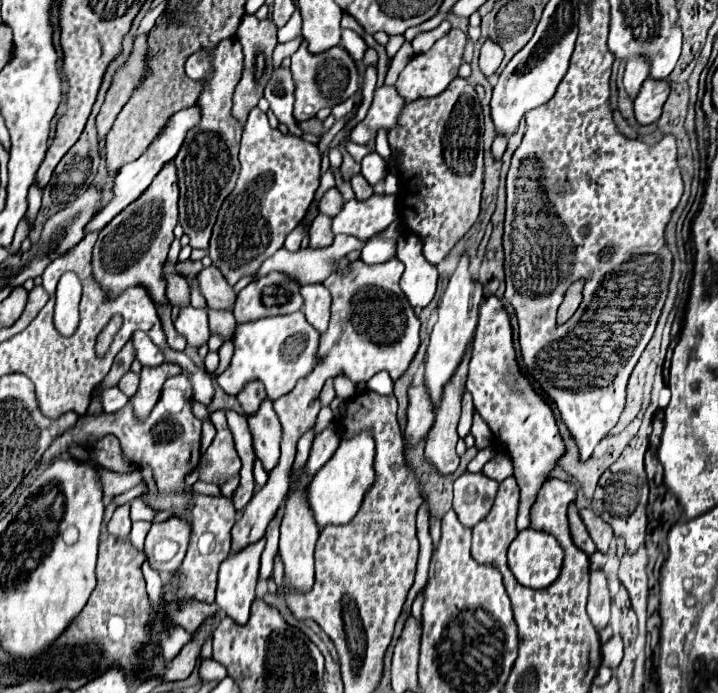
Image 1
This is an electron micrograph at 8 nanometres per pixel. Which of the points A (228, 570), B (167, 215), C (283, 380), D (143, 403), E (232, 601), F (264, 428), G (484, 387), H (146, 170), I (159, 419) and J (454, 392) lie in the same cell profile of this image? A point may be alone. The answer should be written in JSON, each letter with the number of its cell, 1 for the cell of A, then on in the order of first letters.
{"A":1,"B":2,"C":3,"D":4,"E":1,"F":5,"G":6,"H":7,"I":8,"J":9}

